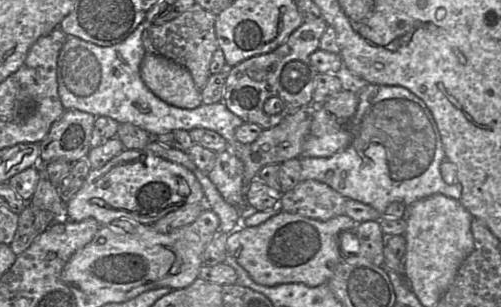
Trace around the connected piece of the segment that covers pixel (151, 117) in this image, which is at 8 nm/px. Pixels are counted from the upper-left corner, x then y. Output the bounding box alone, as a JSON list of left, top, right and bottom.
[57,20,244,152]

